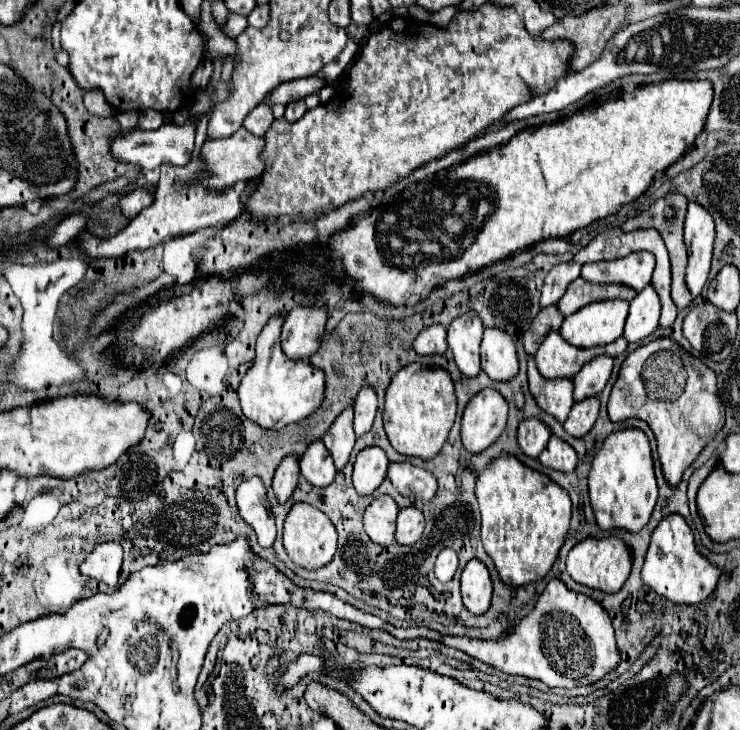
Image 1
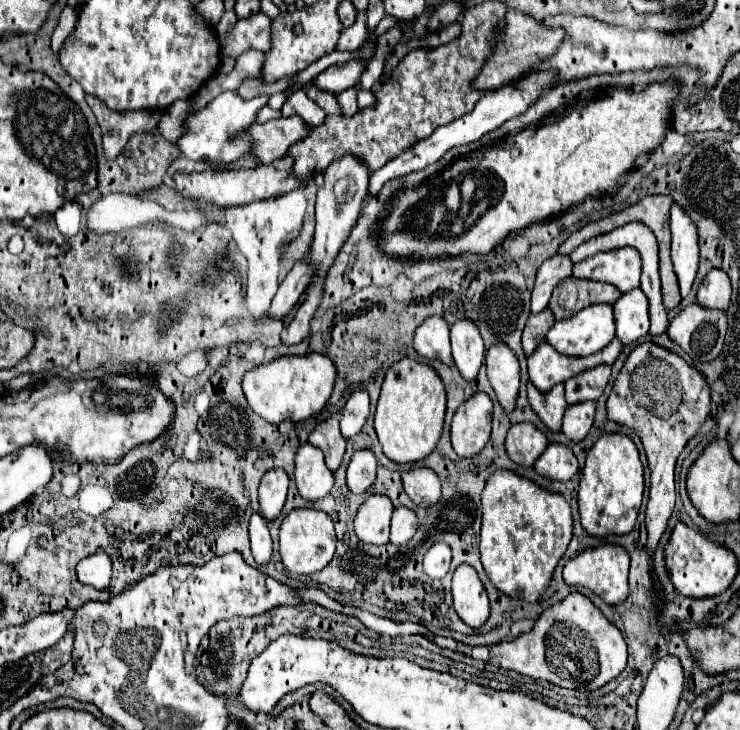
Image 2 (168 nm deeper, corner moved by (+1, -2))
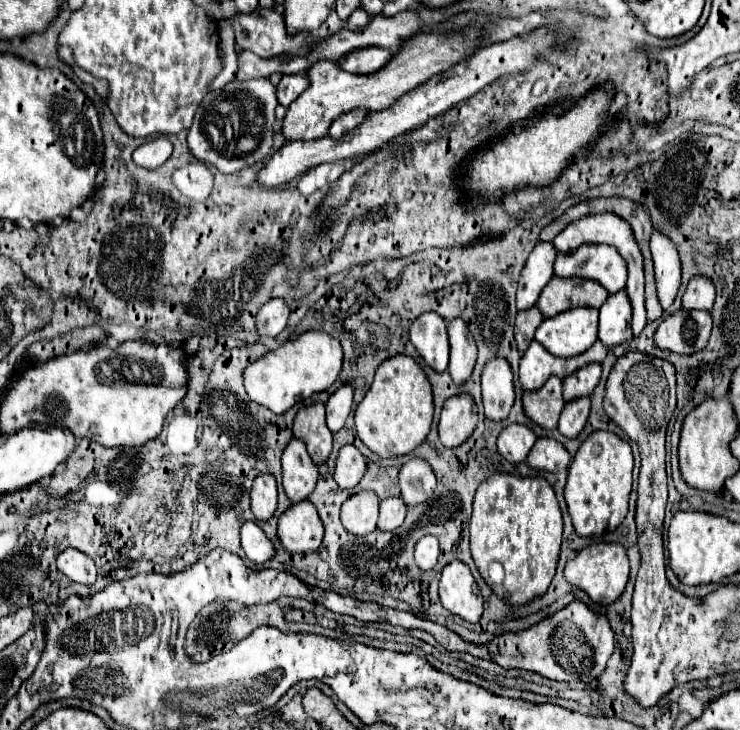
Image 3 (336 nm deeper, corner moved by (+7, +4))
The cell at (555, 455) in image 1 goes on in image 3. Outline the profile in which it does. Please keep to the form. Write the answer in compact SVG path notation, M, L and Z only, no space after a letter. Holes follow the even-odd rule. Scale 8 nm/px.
M541 437L541 439L535 441L535 445L533 445L533 449L527 457L527 463L535 469L541 469L541 471L559 473L559 471L565 471L571 465L571 455L555 439Z

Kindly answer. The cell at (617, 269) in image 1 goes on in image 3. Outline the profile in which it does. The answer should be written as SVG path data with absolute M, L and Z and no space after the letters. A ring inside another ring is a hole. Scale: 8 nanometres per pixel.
M581 245L575 251L557 255L555 277L597 281L613 295L625 287L625 261L609 245Z

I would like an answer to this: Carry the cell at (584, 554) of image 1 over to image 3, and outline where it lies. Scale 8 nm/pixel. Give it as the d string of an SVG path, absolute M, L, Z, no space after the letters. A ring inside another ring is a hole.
M595 543L585 547L577 553L575 559L571 559L565 567L565 579L585 591L595 603L599 605L611 605L621 597L625 591L627 579L629 579L629 559L627 551L621 543Z

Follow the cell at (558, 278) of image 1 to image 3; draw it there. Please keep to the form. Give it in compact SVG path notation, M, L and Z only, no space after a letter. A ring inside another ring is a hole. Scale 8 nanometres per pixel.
M537 243L533 247L519 277L517 309L529 309L537 303L539 293L553 277L555 257L557 257L557 251L553 251L551 243Z

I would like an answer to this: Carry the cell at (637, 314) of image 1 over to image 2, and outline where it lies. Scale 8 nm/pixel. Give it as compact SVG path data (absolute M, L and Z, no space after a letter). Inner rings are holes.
M639 287L623 293L613 309L617 327L615 333L623 345L629 345L649 333L649 303Z

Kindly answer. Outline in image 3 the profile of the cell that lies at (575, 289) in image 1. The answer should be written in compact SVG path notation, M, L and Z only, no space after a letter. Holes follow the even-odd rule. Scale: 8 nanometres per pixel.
M553 277L541 291L537 307L543 313L543 317L553 317L575 307L599 309L607 297L609 293L605 293L605 289L601 289L601 285L593 281Z

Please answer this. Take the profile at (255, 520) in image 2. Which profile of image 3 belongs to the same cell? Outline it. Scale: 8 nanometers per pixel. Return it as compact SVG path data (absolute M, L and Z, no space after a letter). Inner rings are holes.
M247 521L241 527L241 547L245 555L259 565L263 565L275 555L275 545L267 539L263 529L253 521Z

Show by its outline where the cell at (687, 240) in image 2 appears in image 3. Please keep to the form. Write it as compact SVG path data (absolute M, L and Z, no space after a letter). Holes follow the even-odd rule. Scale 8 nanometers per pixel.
M653 231L651 255L653 255L653 265L655 265L657 297L659 297L661 307L667 309L673 303L679 283L681 283L681 267L679 267L677 249L673 249L673 243L669 239Z

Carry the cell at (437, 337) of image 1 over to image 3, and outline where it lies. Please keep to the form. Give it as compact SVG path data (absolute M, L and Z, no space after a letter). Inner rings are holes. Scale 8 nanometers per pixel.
M423 313L417 317L409 331L411 343L423 361L435 369L437 373L447 371L449 363L449 341L447 341L447 325L437 313Z

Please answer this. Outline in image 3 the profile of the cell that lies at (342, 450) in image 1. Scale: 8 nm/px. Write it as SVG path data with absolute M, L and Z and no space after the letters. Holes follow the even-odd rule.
M313 403L309 407L303 407L295 417L293 435L305 443L315 465L325 463L333 445L333 435L325 423L325 405Z

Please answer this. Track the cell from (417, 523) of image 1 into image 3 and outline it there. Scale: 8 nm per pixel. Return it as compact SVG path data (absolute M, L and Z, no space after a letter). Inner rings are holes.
M389 497L383 499L379 503L379 521L377 521L377 529L381 531L393 531L397 529L403 519L405 519L405 503L401 501L401 497Z

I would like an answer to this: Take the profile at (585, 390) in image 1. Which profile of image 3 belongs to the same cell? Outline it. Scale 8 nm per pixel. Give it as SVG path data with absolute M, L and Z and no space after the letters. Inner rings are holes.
M591 363L581 367L577 373L563 379L563 399L573 401L577 397L591 395L601 379L601 365Z

